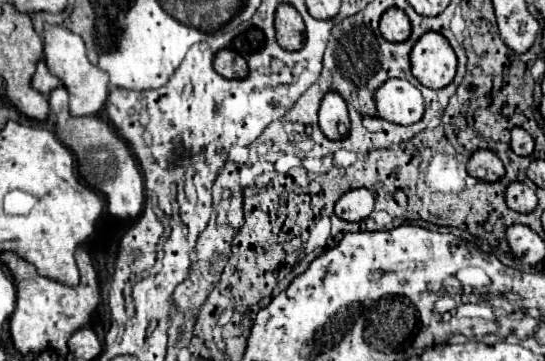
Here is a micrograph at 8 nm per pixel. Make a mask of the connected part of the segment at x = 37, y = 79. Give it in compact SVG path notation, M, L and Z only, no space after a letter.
M39 62L39 64L37 64L37 72L33 74L31 84L33 84L33 88L39 90L41 94L49 96L49 94L51 94L51 92L61 84L61 82L59 82L57 76L53 76L53 74L47 70L45 62Z

